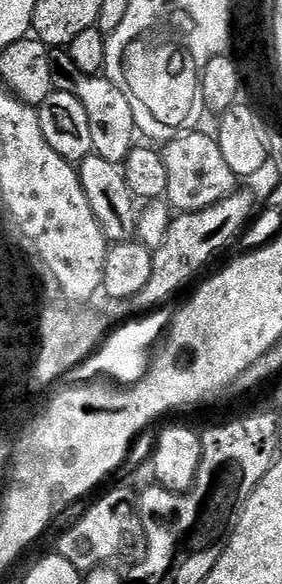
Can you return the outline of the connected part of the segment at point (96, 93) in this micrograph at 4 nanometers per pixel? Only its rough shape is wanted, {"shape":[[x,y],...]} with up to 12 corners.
{"shape":[[51,52],[54,91],[89,114],[93,152],[122,165],[137,144],[129,98]]}

